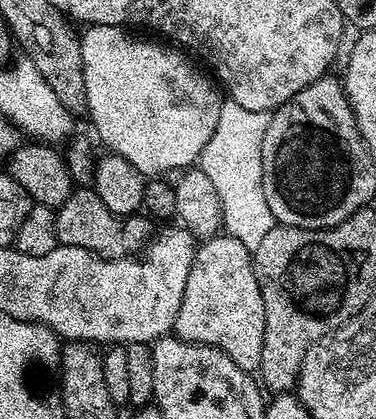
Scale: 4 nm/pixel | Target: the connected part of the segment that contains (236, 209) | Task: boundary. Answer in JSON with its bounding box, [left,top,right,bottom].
[198,101,277,252]

